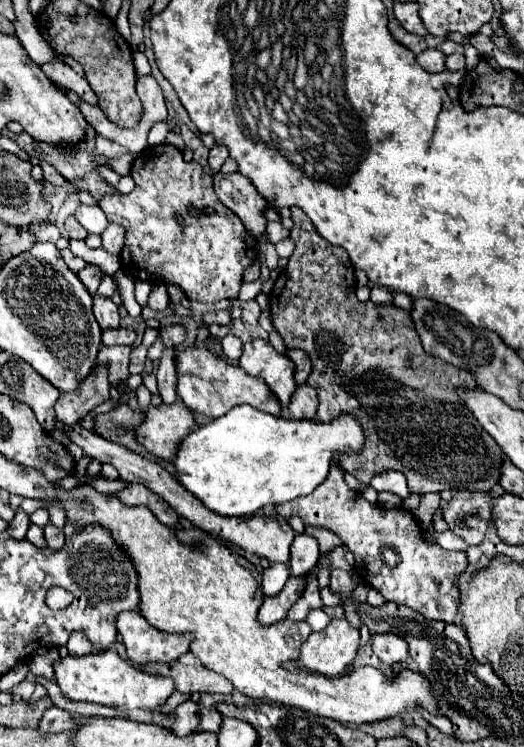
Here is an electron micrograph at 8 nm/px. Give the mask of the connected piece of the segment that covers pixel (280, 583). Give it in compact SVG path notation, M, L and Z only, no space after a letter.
M271 564L265 572L263 572L263 580L261 580L261 590L265 596L275 596L281 592L281 588L285 586L289 578L289 568L287 564Z

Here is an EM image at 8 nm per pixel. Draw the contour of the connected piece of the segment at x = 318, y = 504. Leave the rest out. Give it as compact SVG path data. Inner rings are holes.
M331 466L327 480L315 492L277 506L277 512L285 518L297 514L307 526L335 532L355 556L355 572L371 588L379 590L386 601L405 604L421 612L427 620L453 623L459 612L457 580L467 568L467 554L427 546L412 513L403 508L387 510L377 504L367 504L359 492L343 482L343 470L339 466ZM395 560L400 560L396 567Z

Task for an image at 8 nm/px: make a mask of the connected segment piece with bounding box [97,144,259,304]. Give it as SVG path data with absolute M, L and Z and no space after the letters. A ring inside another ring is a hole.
M159 144L159 146L147 146L135 158L131 166L131 178L135 182L133 192L103 194L97 200L107 220L121 224L127 230L125 250L129 254L121 254L125 272L133 280L149 280L149 282L157 280L157 284L175 284L185 292L189 300L197 300L205 304L219 302L223 298L235 300L239 296L243 272L255 262L255 250L259 254L259 244L257 238L245 230L243 222L227 206L219 202L219 198L213 192L211 174L205 174L203 168L193 160L185 162L181 150L177 150L173 144ZM189 204L207 210L207 214L199 218L191 218L187 212ZM179 216L183 216L183 222L177 220Z

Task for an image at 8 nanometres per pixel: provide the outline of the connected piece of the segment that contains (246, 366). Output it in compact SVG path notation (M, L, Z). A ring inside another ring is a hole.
M253 340L243 346L239 366L247 374L265 380L265 384L277 396L281 408L289 406L291 394L295 392L297 384L293 380L295 364L285 354L279 354L265 340Z

